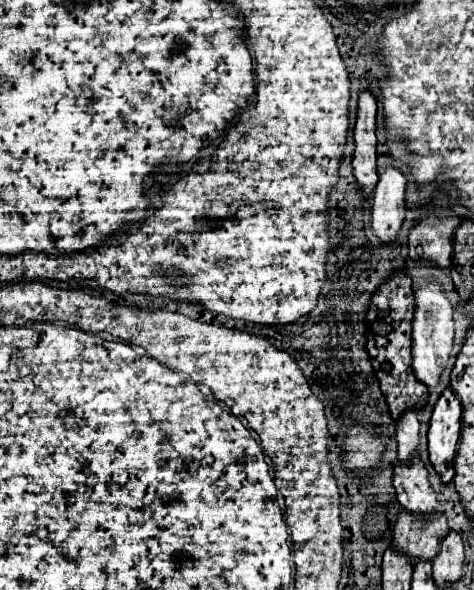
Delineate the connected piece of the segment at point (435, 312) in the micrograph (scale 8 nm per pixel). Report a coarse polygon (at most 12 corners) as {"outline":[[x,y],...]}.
{"outline":[[439,283],[415,289],[413,373],[435,387],[453,347]]}

